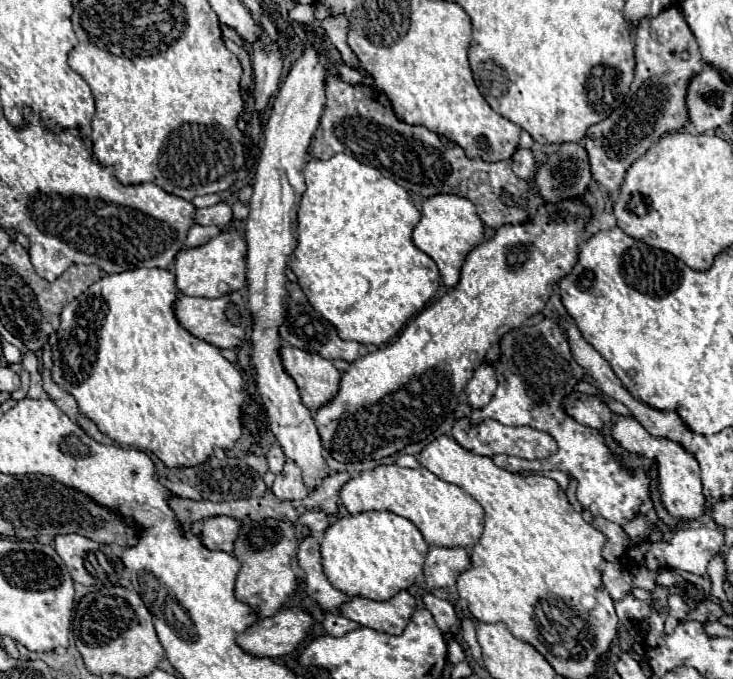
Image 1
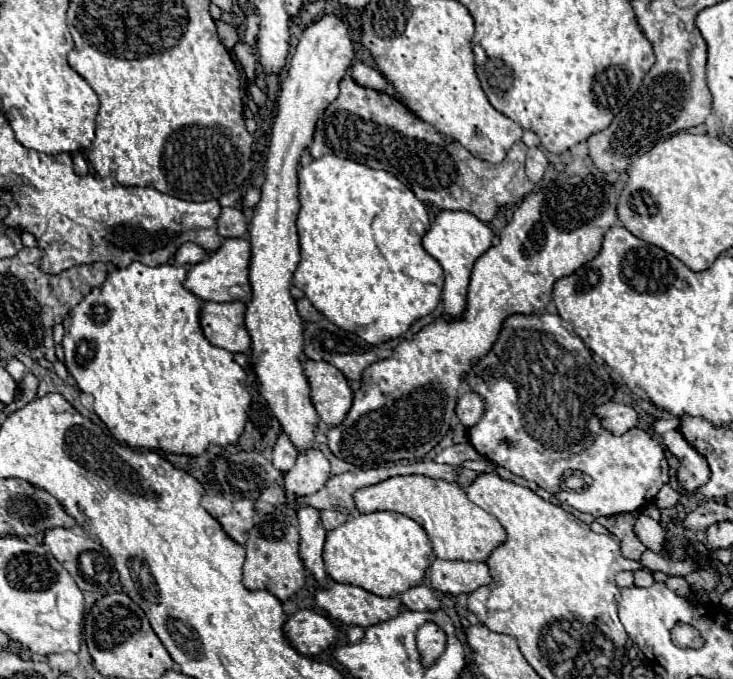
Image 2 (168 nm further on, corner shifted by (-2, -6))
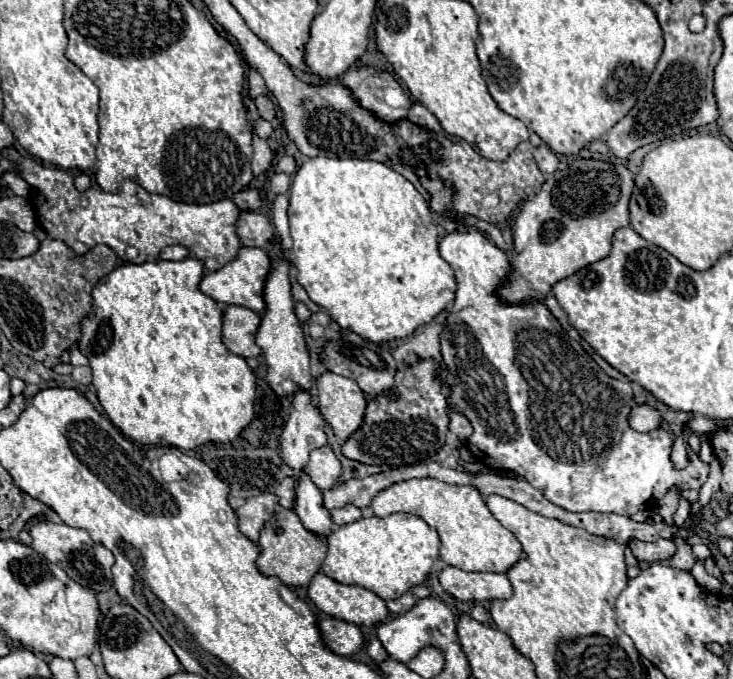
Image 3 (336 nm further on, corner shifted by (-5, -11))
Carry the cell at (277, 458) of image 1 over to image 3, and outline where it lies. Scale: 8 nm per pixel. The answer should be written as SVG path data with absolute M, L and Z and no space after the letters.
M298 392L292 398L290 418L280 436L282 460L294 472L300 472L306 466L308 454L312 450L322 448L326 444L324 420L310 402L312 398L308 392Z

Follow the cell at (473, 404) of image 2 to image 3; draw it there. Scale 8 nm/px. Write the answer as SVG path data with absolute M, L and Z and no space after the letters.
M456 410L450 412L450 430L452 430L462 442L466 442L466 440L472 436L472 432L474 432L470 420L468 420L462 412L456 412Z

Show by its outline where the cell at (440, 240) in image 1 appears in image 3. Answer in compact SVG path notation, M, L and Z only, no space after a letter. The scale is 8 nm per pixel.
M460 228L440 238L438 252L450 264L456 278L456 298L440 336L442 362L448 370L446 382L452 392L450 408L470 418L474 434L466 440L466 446L478 462L484 462L488 468L520 474L552 504L568 512L592 510L634 516L638 510L650 508L652 500L660 500L670 486L678 486L680 490L702 488L708 478L708 464L700 462L694 454L684 470L676 470L670 462L674 438L668 430L656 428L640 434L628 426L626 418L632 404L630 382L612 380L578 342L562 332L558 320L542 302L506 306L494 296L494 290L510 274L508 256L502 248L476 228Z

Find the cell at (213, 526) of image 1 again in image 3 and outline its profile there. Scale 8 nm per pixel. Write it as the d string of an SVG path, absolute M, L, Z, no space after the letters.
M262 494L248 498L238 510L238 530L252 542L258 540L258 534L264 526L264 522L276 512L278 508L278 498L274 494Z

